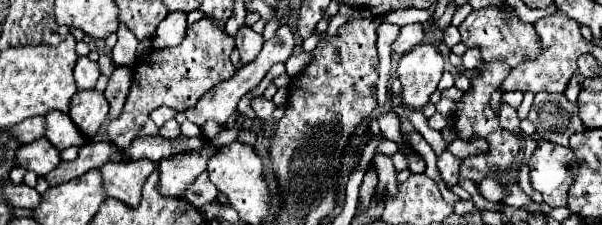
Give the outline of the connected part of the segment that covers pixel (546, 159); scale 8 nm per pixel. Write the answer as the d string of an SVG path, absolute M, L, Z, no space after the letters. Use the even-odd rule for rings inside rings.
M546 140L538 142L534 154L530 156L530 182L552 208L566 206L566 196L576 170L578 166L572 150Z

